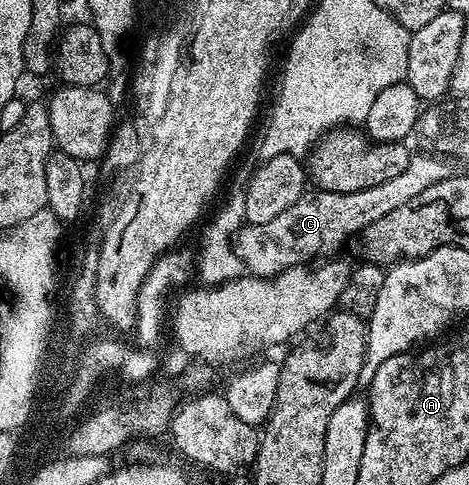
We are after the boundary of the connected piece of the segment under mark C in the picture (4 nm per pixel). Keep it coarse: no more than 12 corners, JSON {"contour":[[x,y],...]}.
{"contour":[[418,170],[360,192],[319,191],[270,220],[290,270],[324,258],[413,196]]}

